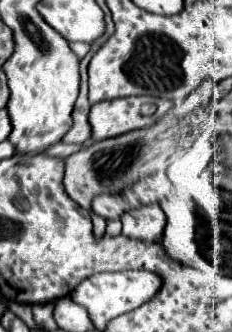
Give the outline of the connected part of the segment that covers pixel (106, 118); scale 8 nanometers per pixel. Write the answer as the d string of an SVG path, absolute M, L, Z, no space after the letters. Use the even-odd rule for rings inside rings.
M133 96L133 98L115 98L109 102L93 104L89 122L93 128L93 140L105 140L115 138L121 134L127 134L131 130L153 126L163 114L167 114L173 108L173 102L153 96ZM153 102L157 104L157 112L153 116L143 116L141 108L143 104Z

